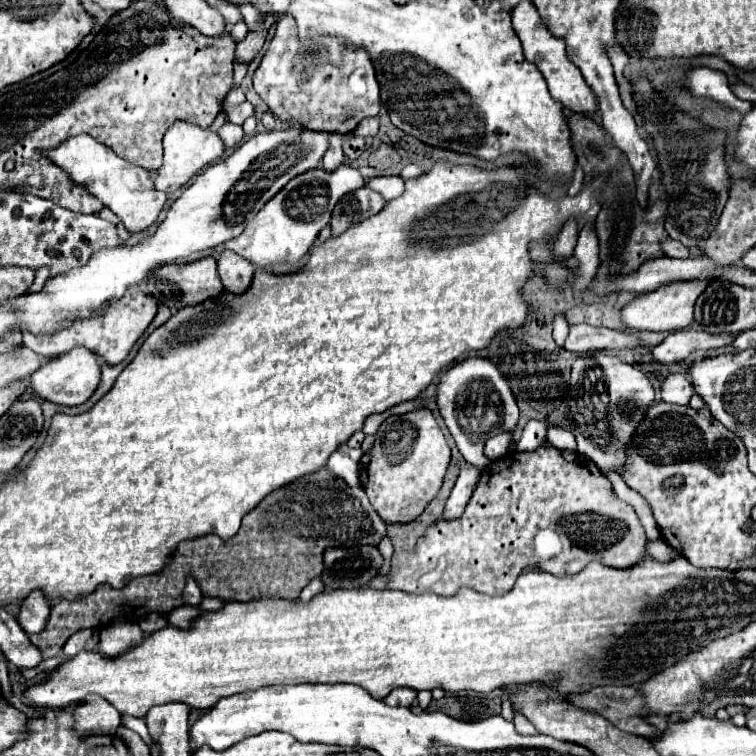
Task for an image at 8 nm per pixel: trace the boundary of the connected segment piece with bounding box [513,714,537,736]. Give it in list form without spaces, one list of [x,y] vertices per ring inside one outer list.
[[[515,714],[513,724],[515,724],[515,730],[517,730],[519,734],[523,734],[523,736],[527,736],[527,734],[537,734],[535,726],[533,726],[529,720],[523,720],[521,714]]]

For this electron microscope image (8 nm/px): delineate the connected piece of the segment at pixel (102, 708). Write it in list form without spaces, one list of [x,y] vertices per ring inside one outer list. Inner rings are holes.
[[[91,696],[81,704],[77,704],[73,716],[75,716],[73,728],[79,736],[95,736],[95,734],[115,736],[117,728],[121,726],[121,714],[101,696]]]

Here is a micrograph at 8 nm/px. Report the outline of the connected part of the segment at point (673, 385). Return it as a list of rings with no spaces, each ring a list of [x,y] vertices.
[[[669,374],[661,384],[661,400],[671,404],[689,404],[693,384],[685,374]]]

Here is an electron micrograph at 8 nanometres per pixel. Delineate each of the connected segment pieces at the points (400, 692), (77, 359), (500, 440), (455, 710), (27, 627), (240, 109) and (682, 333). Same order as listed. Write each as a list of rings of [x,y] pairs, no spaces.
[[[395,688],[383,702],[389,706],[411,706],[411,702],[417,698],[417,692],[411,688]]]
[[[75,348],[67,354],[61,354],[31,374],[33,390],[43,400],[63,404],[63,406],[79,406],[87,402],[91,394],[97,390],[99,382],[101,382],[101,366],[99,366],[97,354],[89,352],[87,348]]]
[[[499,434],[499,436],[493,436],[493,438],[487,440],[487,444],[485,444],[485,456],[487,456],[489,460],[503,458],[503,456],[507,454],[509,442],[511,442],[511,434]]]
[[[501,690],[489,694],[477,692],[453,692],[445,694],[441,700],[433,700],[429,704],[429,712],[445,712],[459,720],[483,720],[493,714],[501,714]]]
[[[35,590],[23,600],[17,622],[27,634],[39,634],[47,624],[49,612],[51,612],[51,608],[47,604],[47,598],[39,590]]]
[[[243,102],[243,104],[237,104],[237,106],[225,106],[223,108],[225,116],[227,116],[227,122],[233,122],[233,124],[243,124],[249,116],[255,116],[255,110],[249,102]]]
[[[677,330],[671,332],[659,346],[651,348],[653,358],[661,364],[675,364],[685,360],[691,352],[729,346],[737,334],[707,334],[703,330]]]

